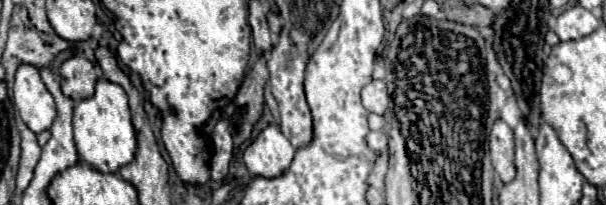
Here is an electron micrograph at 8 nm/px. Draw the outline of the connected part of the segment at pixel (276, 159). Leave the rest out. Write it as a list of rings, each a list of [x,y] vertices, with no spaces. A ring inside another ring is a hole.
[[[277,124],[263,128],[257,138],[245,148],[243,162],[253,176],[279,176],[283,174],[295,156],[295,148],[279,130]]]

